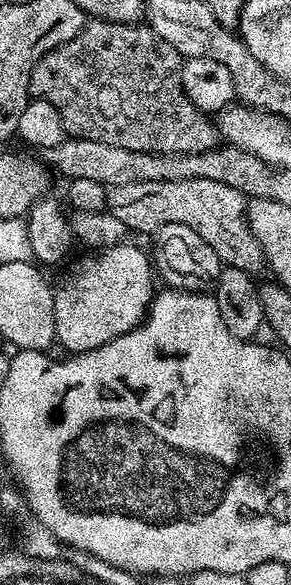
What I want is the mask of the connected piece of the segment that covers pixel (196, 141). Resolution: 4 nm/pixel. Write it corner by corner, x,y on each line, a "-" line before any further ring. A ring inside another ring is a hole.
101,20
87,21
83,28
72,40
60,44
56,49
49,50
43,58
32,68
30,77
30,97
48,100
48,104
56,107
60,112
60,120
64,120
64,128
71,138
83,138
84,140
96,140
100,144
112,144
116,148
128,148
132,152
148,152
149,154
192,154
208,152
217,147
220,142
218,127
212,121
211,115
203,114
188,100
188,96
182,87
182,64
183,57
178,54
176,48
162,40
148,24
120,24
119,22
103,22

